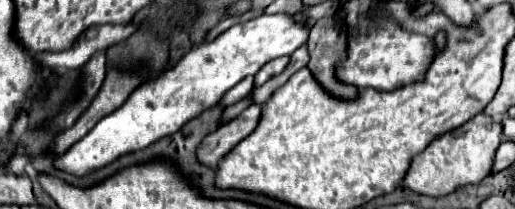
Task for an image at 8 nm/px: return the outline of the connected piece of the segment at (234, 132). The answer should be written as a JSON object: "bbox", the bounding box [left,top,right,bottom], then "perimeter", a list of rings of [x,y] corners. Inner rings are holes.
{"bbox":[198,103,262,167],"perimeter":[[[252,103],[236,119],[224,123],[216,133],[206,137],[198,147],[198,159],[204,165],[216,167],[226,157],[226,153],[230,153],[244,137],[248,137],[254,131],[262,115],[262,107],[262,103]]]}

